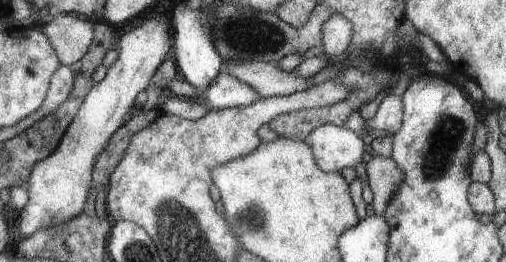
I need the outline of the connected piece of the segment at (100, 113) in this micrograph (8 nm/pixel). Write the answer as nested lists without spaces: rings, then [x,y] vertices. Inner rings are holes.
[[[145,20],[141,26],[119,36],[115,44],[117,56],[107,68],[105,78],[101,82],[95,82],[93,90],[89,90],[85,96],[81,110],[77,110],[77,116],[73,118],[73,126],[69,126],[65,138],[61,138],[57,150],[53,150],[53,154],[43,162],[37,162],[37,166],[31,170],[31,178],[25,184],[29,200],[19,212],[17,220],[23,240],[27,240],[31,234],[37,234],[37,230],[65,224],[71,218],[77,218],[81,210],[85,210],[89,192],[93,192],[93,170],[97,158],[101,156],[101,150],[105,150],[105,146],[109,146],[113,140],[113,134],[121,130],[121,124],[133,108],[137,94],[145,92],[149,80],[155,78],[161,62],[167,58],[167,52],[171,48],[167,32],[167,20]]]

